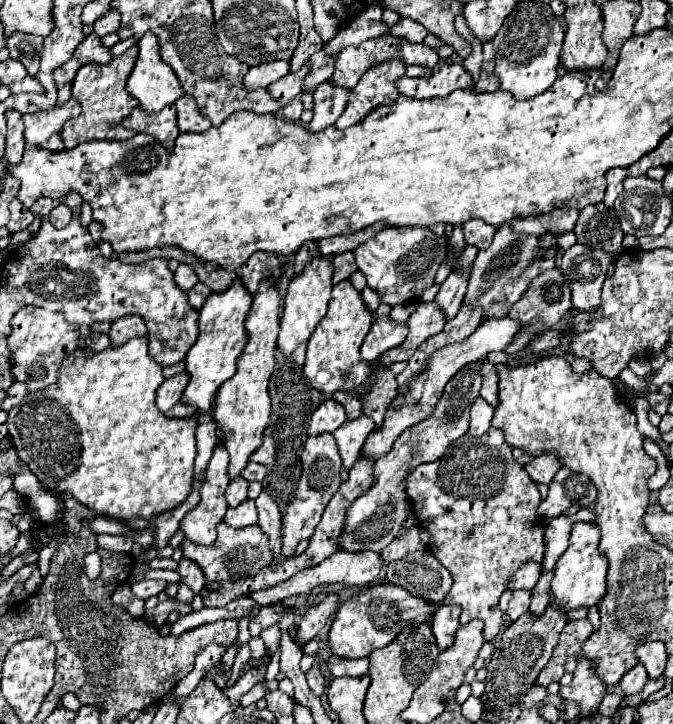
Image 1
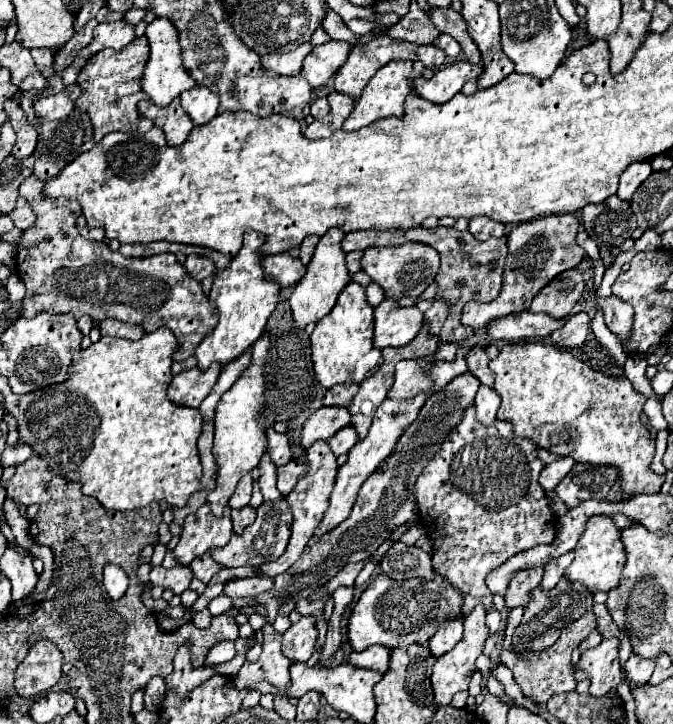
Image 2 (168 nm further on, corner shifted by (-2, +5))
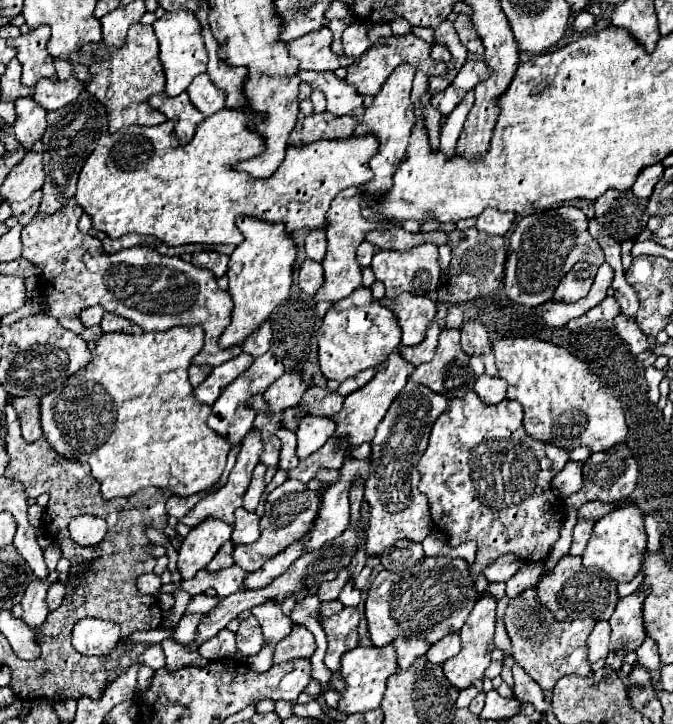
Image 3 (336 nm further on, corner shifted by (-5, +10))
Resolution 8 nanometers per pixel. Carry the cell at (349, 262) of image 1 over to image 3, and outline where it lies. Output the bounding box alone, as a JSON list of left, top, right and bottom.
[356,242,378,268]

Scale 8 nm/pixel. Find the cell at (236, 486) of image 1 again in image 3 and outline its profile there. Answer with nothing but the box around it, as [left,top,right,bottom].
[244,462,266,512]

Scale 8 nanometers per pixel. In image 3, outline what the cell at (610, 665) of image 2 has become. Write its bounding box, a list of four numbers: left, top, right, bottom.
[606,594,646,672]

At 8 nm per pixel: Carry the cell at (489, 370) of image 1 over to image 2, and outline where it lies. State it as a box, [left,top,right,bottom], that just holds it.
[465,347,495,387]

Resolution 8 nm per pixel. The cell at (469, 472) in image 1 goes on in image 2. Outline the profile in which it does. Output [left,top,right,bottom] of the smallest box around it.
[415,403,555,617]

